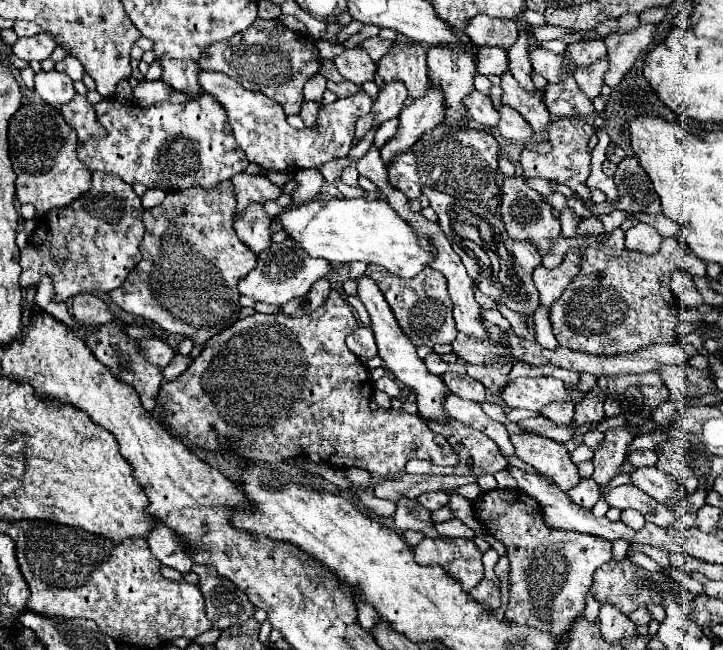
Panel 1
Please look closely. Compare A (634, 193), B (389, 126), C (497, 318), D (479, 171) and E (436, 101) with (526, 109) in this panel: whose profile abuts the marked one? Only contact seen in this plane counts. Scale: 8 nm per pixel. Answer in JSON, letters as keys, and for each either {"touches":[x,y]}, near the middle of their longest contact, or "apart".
{"A":"apart","B":"apart","C":"apart","D":"apart","E":"apart"}

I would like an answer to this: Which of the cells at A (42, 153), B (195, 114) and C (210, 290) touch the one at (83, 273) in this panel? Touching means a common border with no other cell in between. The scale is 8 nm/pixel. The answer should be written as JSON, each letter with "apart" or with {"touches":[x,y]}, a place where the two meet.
{"A":{"touches":[74,200]},"B":{"touches":[115,174]},"C":{"touches":[139,252]}}

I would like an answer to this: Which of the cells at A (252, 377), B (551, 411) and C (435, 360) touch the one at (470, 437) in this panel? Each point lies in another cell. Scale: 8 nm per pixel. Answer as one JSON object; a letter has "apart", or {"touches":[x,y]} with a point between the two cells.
{"A":{"touches":[429,459]},"B":"apart","C":"apart"}

